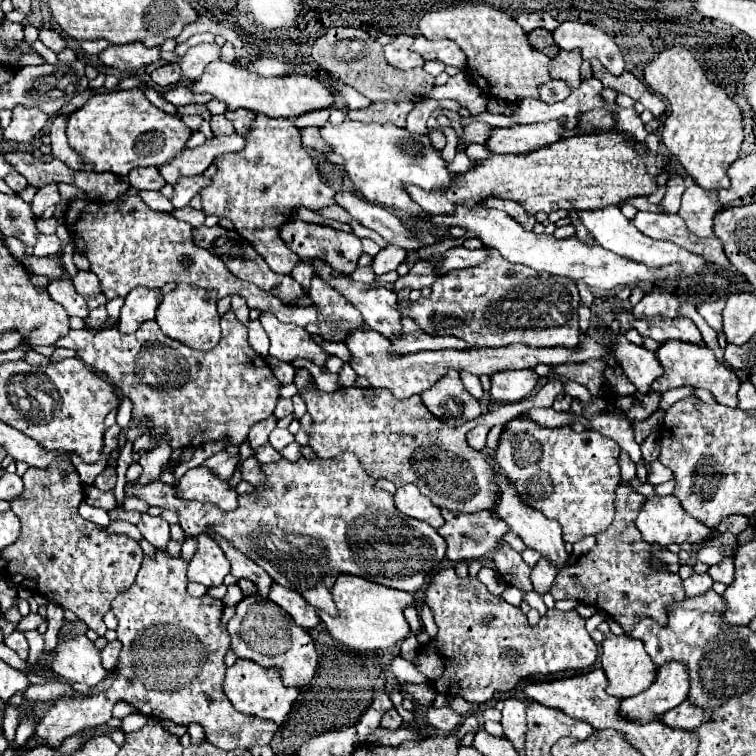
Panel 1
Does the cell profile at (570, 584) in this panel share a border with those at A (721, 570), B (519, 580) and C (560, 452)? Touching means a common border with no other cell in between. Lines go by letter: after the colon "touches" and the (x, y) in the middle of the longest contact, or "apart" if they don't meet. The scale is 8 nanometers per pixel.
A: apart
B: apart
C: touches (614, 513)

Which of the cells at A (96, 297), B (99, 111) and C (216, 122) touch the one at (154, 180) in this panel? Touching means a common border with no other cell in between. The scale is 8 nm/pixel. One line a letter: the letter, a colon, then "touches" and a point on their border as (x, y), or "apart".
A: apart
B: touches (136, 167)
C: apart

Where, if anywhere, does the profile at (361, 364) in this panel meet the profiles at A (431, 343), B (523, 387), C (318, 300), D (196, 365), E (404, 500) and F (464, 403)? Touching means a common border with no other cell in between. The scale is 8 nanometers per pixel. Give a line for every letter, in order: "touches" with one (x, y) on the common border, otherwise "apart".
A: touches (422, 351)
B: touches (511, 369)
C: touches (352, 333)
D: apart
E: apart
F: touches (439, 379)

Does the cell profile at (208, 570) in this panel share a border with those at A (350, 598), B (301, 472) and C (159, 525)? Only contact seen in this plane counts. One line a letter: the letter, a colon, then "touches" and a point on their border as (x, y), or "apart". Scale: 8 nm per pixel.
A: apart
B: touches (204, 533)
C: apart

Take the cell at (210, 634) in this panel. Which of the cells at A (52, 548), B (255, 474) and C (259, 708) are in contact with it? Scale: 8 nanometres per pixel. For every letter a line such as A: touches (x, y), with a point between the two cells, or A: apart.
A: touches (129, 586)
B: apart
C: touches (241, 711)

